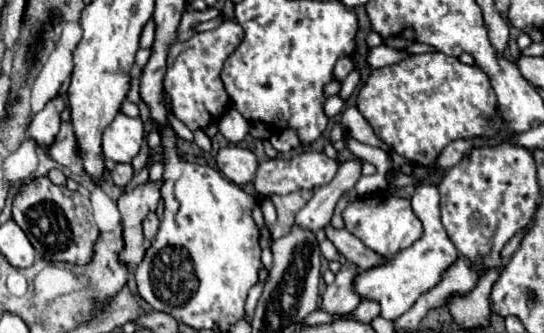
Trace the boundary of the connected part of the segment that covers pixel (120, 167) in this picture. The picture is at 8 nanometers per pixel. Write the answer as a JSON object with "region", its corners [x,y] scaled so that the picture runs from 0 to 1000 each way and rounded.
{"region":[[[208,492],[200,505],[200,529],[211,559],[230,565],[237,553],[237,541],[244,535],[244,505],[241,505],[241,492]]]}

